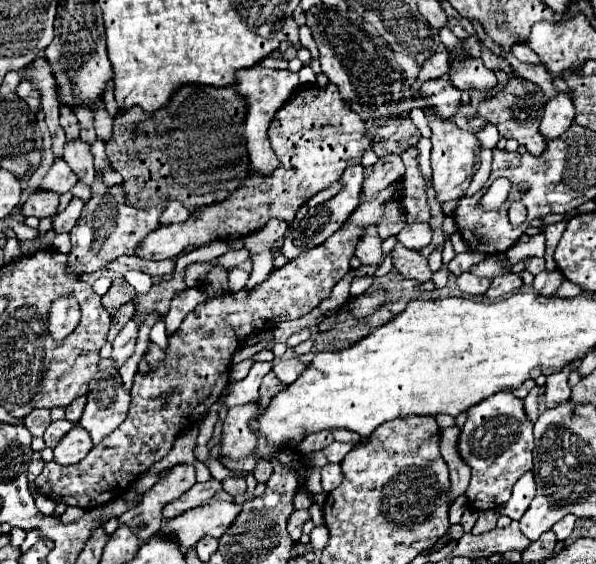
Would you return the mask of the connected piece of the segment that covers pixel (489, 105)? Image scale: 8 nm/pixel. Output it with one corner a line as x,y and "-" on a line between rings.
509,74
507,86
503,90
499,90
495,96
485,98
477,106
477,112
481,118
495,124
501,136
515,138
519,144
527,146
527,152
531,152
531,154
541,154
543,146
545,146
545,138
539,134
539,122
541,122
545,104
547,104
547,96
539,90
537,84

